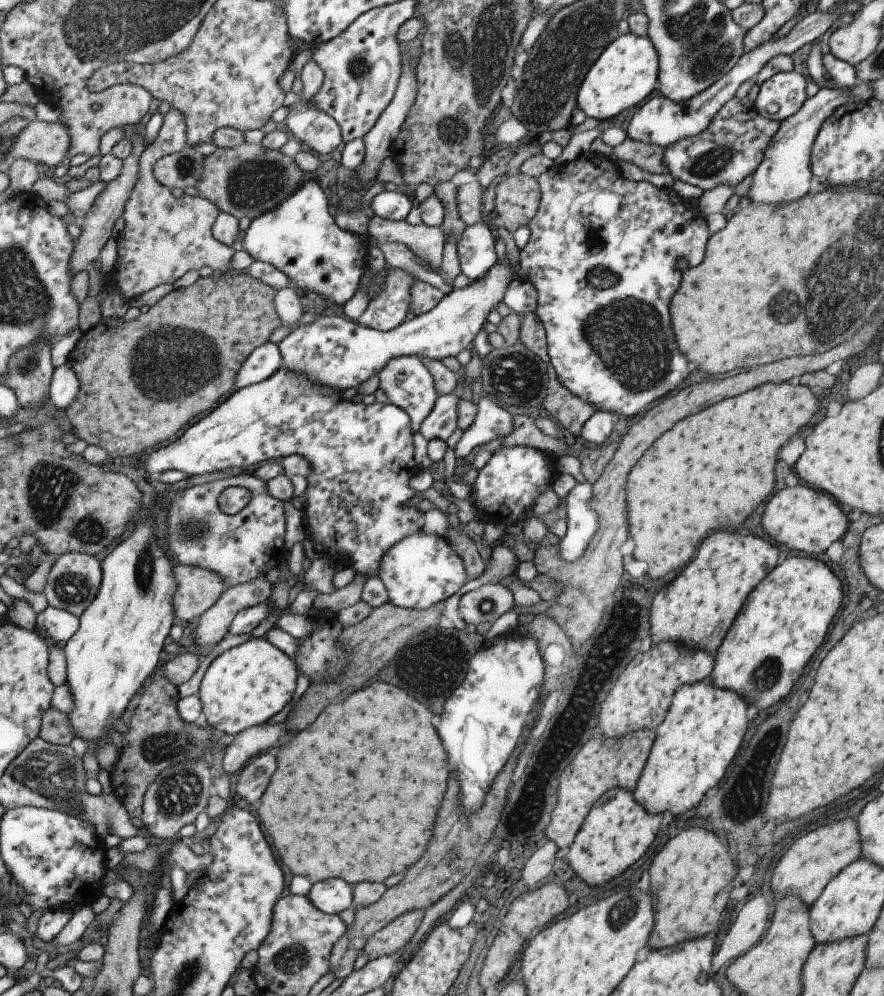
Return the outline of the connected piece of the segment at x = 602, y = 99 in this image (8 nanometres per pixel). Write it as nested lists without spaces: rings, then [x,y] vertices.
[[[629,32],[614,38],[586,72],[576,92],[576,107],[586,117],[605,121],[629,106],[643,102],[657,86],[658,58],[647,36]]]

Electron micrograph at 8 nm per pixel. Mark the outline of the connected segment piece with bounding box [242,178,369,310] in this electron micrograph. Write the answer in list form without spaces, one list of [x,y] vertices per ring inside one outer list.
[[[317,178],[305,179],[290,195],[274,209],[255,217],[242,234],[244,250],[254,261],[274,266],[286,277],[294,280],[301,289],[306,288],[327,300],[327,304],[338,310],[356,292],[362,272],[367,268],[368,249],[363,238],[339,228],[327,211],[327,200]]]

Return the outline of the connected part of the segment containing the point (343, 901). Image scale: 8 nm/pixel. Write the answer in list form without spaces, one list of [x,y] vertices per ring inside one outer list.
[[[337,878],[314,883],[306,898],[316,910],[335,915],[352,907],[352,888]]]

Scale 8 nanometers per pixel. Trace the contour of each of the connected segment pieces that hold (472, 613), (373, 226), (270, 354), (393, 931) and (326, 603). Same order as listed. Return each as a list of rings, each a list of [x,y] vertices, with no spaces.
[[[500,583],[481,585],[459,597],[458,614],[467,624],[493,624],[513,605],[511,592]]]
[[[373,215],[366,224],[366,238],[373,238],[377,244],[403,244],[431,271],[437,273],[439,269],[445,240],[441,227],[428,227],[423,223],[409,225],[405,221],[390,221]]]
[[[265,341],[262,345],[255,347],[239,366],[232,386],[236,390],[261,382],[281,366],[282,360],[277,345]]]
[[[423,910],[409,911],[375,932],[363,946],[362,954],[368,961],[397,953],[413,937],[421,923]]]
[[[356,574],[352,580],[338,585],[329,593],[316,592],[311,607],[317,610],[329,609],[337,612],[360,601],[361,588],[367,576]]]

